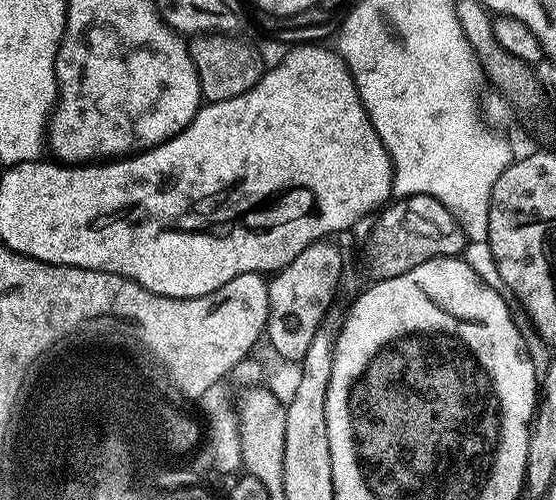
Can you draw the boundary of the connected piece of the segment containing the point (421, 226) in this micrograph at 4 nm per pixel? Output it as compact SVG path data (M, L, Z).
M425 194L401 197L385 205L378 217L380 219L373 224L368 243L364 246L364 270L372 282L402 276L402 272L410 272L410 268L418 268L418 264L426 264L426 260L431 258L459 255L460 249L466 246L464 231L452 213L441 202Z

